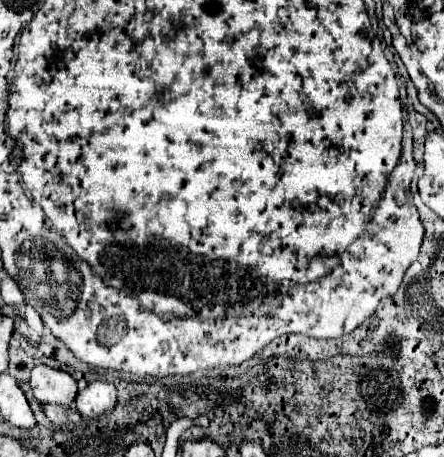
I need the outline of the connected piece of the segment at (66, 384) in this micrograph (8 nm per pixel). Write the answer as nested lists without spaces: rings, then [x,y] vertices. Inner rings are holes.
[[[36,365],[32,369],[30,387],[40,405],[64,405],[70,407],[76,399],[76,381],[70,373],[56,367]]]

